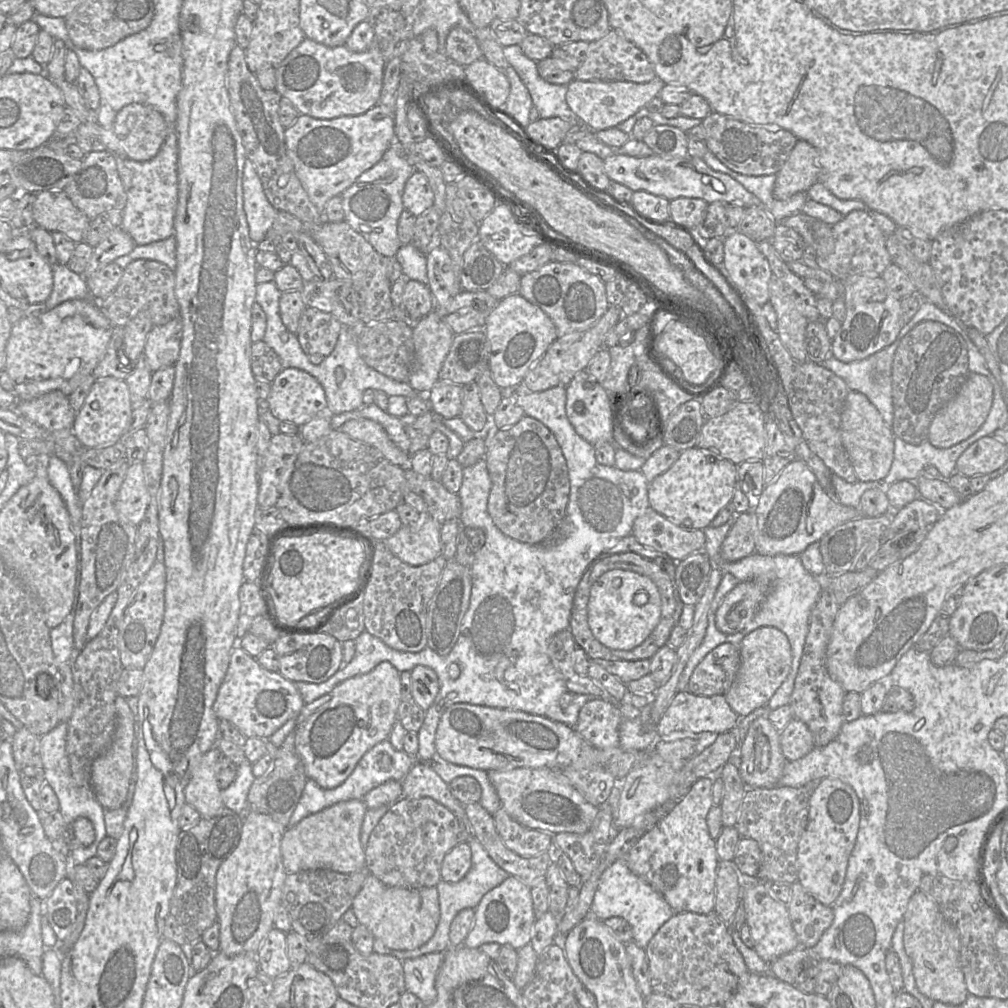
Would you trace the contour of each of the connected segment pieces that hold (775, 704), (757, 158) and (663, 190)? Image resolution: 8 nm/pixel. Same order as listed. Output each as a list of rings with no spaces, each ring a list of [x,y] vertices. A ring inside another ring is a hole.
[[[734,513],[731,518],[721,526],[708,526],[704,530],[705,545],[703,551],[707,553],[713,566],[724,572],[733,574],[739,582],[741,581],[764,581],[768,586],[768,593],[762,602],[759,610],[752,620],[736,633],[736,636],[729,637],[727,640],[731,644],[739,646],[740,636],[746,630],[752,628],[755,630],[762,626],[773,626],[781,630],[788,638],[792,662],[788,676],[782,685],[778,688],[772,698],[769,700],[767,707],[772,711],[790,703],[790,697],[794,689],[795,679],[799,670],[804,645],[809,629],[810,613],[817,599],[822,592],[822,580],[810,574],[803,566],[800,555],[763,555],[757,552],[744,557],[735,562],[729,562],[721,557],[721,545],[726,538],[729,530],[736,522],[739,514]]]
[[[711,112],[701,124],[706,131],[707,149],[728,168],[747,176],[776,174],[798,141],[785,129],[751,125],[718,112]]]
[[[614,152],[604,159],[604,171],[612,181],[627,186],[633,192],[644,190],[669,201],[687,197],[703,199],[708,204],[722,201],[741,206],[762,205],[758,198],[746,190],[742,184],[731,176],[710,168],[703,158],[686,156],[665,159],[656,154],[647,157],[634,157]]]

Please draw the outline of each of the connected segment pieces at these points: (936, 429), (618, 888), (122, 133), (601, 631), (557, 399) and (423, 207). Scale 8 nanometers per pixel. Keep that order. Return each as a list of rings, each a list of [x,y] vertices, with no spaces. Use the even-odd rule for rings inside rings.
[[[970,372],[965,382],[953,399],[951,399],[933,418],[928,432],[928,441],[936,448],[950,448],[972,436],[985,422],[993,403],[993,385],[990,380],[979,373]]]
[[[625,858],[615,861],[601,875],[590,913],[590,916],[600,921],[612,917],[625,919],[632,930],[632,941],[644,949],[656,932],[673,915],[673,909],[664,898],[649,883],[630,871]]]
[[[133,103],[124,106],[116,115],[111,129],[103,128],[95,120],[83,122],[78,129],[69,136],[53,137],[47,145],[52,149],[63,149],[67,145],[75,144],[76,136],[89,137],[97,139],[105,145],[106,150],[114,153],[116,156],[126,157],[127,159],[144,162],[152,159],[159,152],[166,136],[168,126],[162,114],[150,105]]]
[[[614,569],[607,571],[603,575],[601,575],[595,583],[592,584],[590,588],[590,595],[588,600],[588,624],[593,636],[604,646],[611,650],[632,650],[635,647],[641,645],[647,637],[651,634],[651,632],[655,629],[661,619],[661,597],[658,591],[656,584],[647,576],[640,575],[636,572],[629,571],[629,570],[621,570],[621,569]],[[639,591],[646,591],[648,594],[648,601],[644,605],[638,606],[634,604],[633,597]]]
[[[520,383],[518,386],[500,388],[502,398],[517,393],[518,404],[525,415],[533,417],[554,434],[566,460],[570,480],[570,495],[565,518],[558,527],[558,535],[562,536],[560,543],[551,545],[528,544],[519,542],[504,535],[490,517],[487,504],[491,490],[491,479],[484,458],[475,464],[463,468],[463,480],[458,496],[461,502],[460,524],[465,528],[480,528],[485,533],[485,544],[474,553],[471,570],[471,595],[469,607],[463,617],[460,634],[450,653],[440,656],[426,646],[420,652],[404,652],[387,646],[381,639],[364,630],[355,641],[355,654],[347,665],[341,668],[327,681],[322,683],[293,682],[305,704],[331,691],[343,681],[357,675],[372,671],[379,663],[390,662],[399,672],[412,671],[422,665],[431,668],[438,677],[439,692],[432,706],[425,711],[423,724],[418,731],[420,761],[416,763],[407,776],[401,781],[402,797],[419,799],[429,797],[449,809],[460,821],[467,817],[465,805],[454,798],[445,783],[431,767],[431,761],[436,760],[435,737],[439,721],[444,712],[453,704],[468,703],[504,710],[522,711],[544,716],[553,721],[574,727],[577,723],[580,709],[592,699],[601,699],[594,695],[574,694],[572,702],[566,709],[560,707],[561,696],[567,692],[567,686],[562,674],[553,666],[548,655],[550,639],[559,631],[569,629],[573,599],[576,588],[585,570],[600,556],[612,548],[620,539],[631,535],[633,523],[650,505],[648,500],[648,485],[644,474],[638,471],[623,471],[615,466],[599,464],[595,457],[594,447],[582,438],[569,422],[566,415],[566,386],[555,386],[547,390],[533,392]],[[451,664],[457,664],[460,675],[453,680],[448,675]]]
[[[414,171],[405,183],[402,202],[405,210],[420,216],[433,207],[434,194],[426,175]]]

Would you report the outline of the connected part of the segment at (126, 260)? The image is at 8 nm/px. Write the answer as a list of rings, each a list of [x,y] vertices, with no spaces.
[[[170,236],[167,239],[156,241],[147,245],[135,245],[127,255],[118,257],[114,262],[125,269],[128,264],[137,259],[147,259],[161,262],[172,271],[176,268],[176,239]]]

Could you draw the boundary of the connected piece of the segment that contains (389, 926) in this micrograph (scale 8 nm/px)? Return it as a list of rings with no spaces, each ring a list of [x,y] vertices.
[[[370,874],[355,896],[352,909],[359,924],[364,925],[376,939],[393,950],[414,950],[434,935],[440,920],[439,895],[436,887],[390,887]]]

